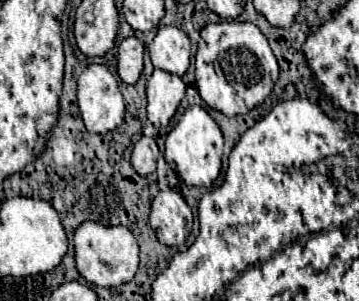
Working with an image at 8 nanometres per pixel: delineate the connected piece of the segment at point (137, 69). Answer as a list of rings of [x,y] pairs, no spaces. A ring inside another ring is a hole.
[[[131,36],[119,44],[117,74],[125,84],[135,84],[143,72],[143,44]]]

